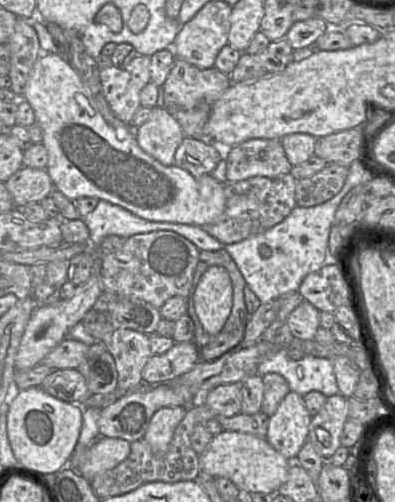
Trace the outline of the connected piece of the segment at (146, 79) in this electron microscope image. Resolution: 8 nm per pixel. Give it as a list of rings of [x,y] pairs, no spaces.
[[[137,55],[123,68],[110,66],[100,70],[100,81],[104,97],[112,112],[123,122],[131,125],[133,116],[141,107],[141,90],[150,82],[150,57]]]

